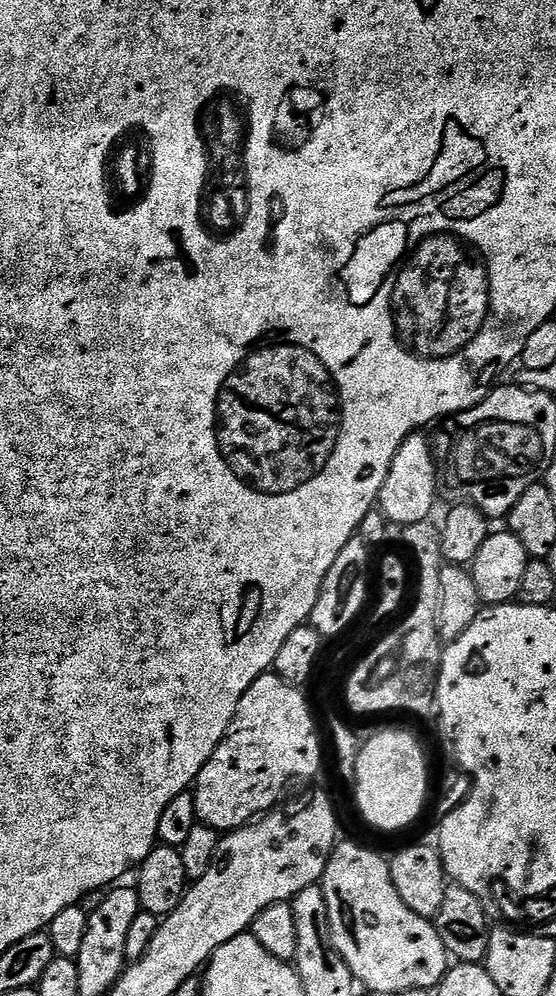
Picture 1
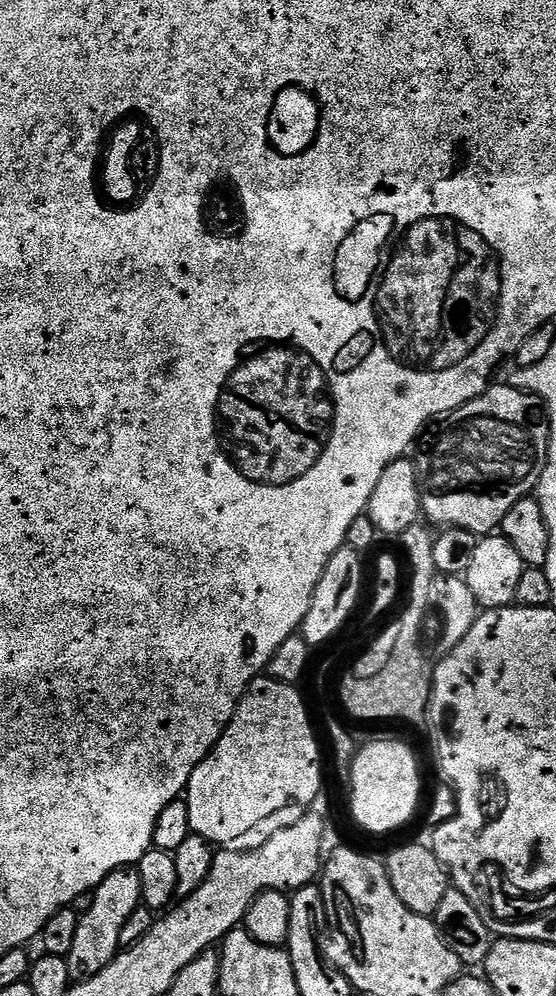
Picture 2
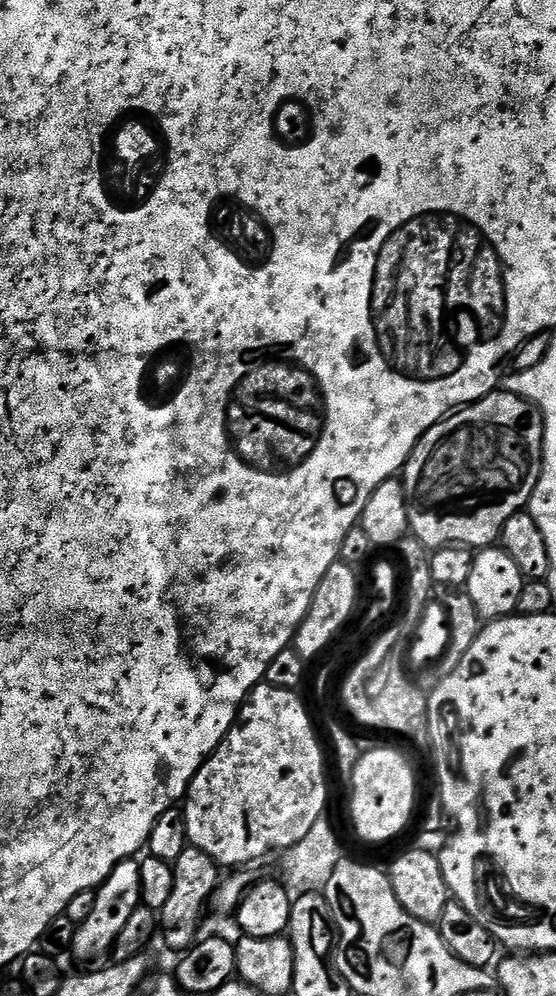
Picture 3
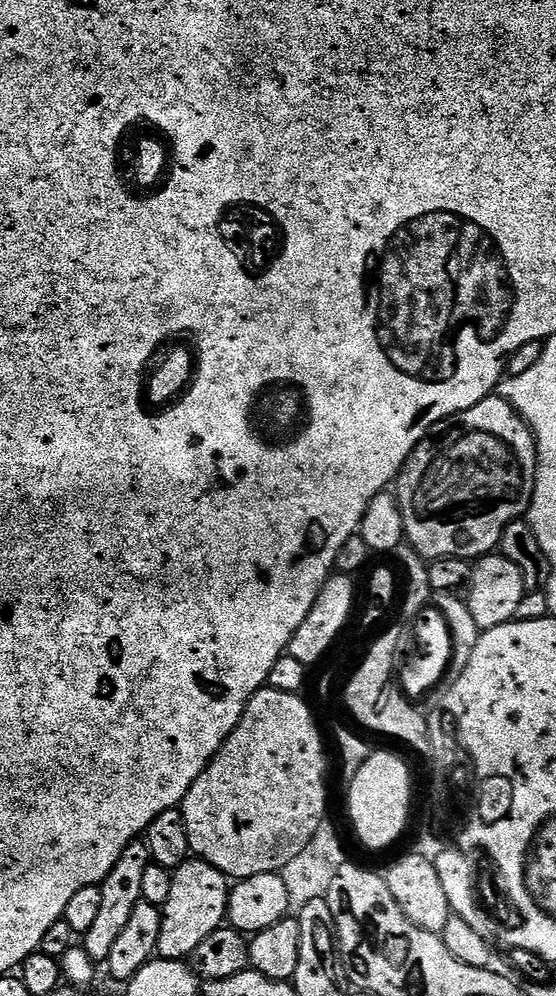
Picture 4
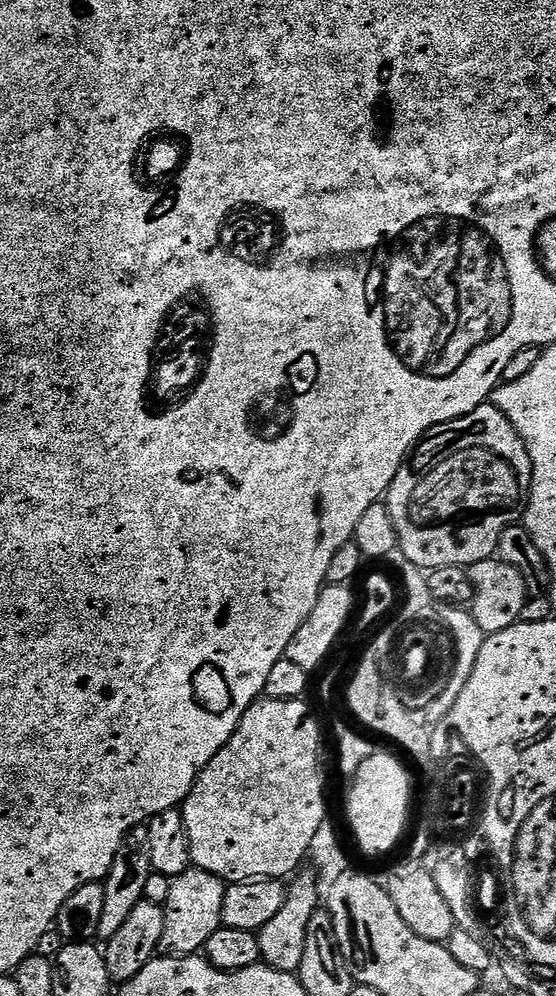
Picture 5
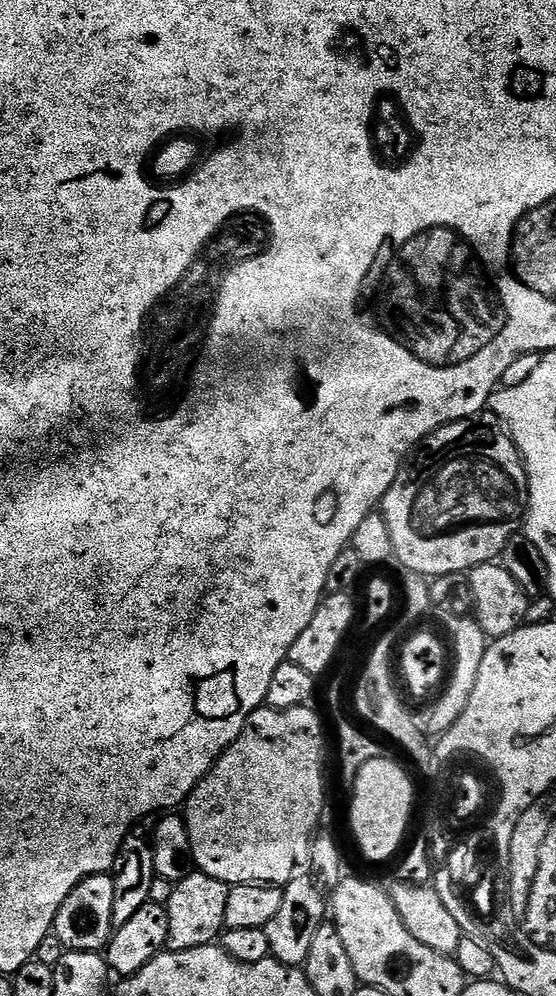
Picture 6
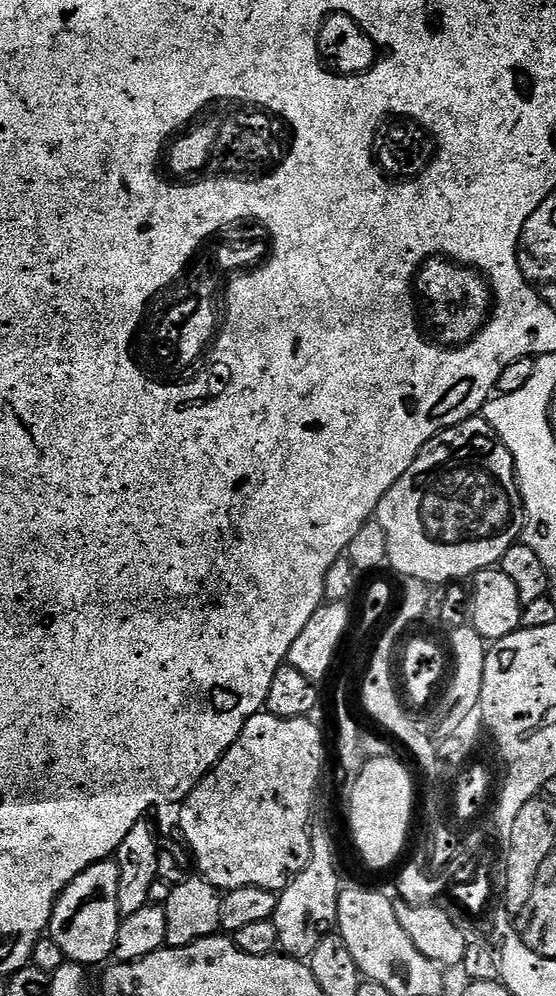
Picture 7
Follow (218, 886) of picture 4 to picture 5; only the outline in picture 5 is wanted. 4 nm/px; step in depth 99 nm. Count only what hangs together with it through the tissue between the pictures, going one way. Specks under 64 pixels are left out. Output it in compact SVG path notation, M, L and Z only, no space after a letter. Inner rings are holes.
M195 866L187 868L182 874L170 879L170 895L163 904L166 914L166 930L162 930L160 952L166 956L195 956L210 942L210 934L214 934L223 925L222 902L224 901L225 881L214 874Z

